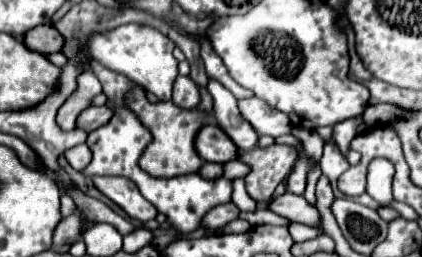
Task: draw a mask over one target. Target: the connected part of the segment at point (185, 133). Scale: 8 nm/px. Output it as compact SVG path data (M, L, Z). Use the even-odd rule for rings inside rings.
M139 86L127 96L127 102L129 102L129 108L141 118L141 122L145 126L149 126L149 130L153 134L153 142L147 146L145 154L139 160L141 166L145 168L145 172L159 176L159 178L175 178L181 174L193 174L203 166L203 160L199 158L199 154L195 150L195 136L207 118L207 114L203 110L199 110L199 108L185 110L185 108L175 106L171 100L153 104L145 98L145 90Z

